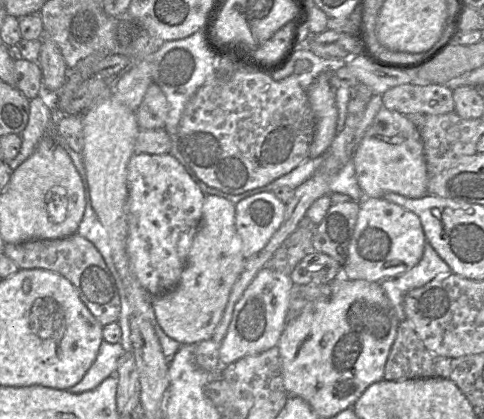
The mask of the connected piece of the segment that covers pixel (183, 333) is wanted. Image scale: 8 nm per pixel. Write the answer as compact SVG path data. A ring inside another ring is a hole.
M205 195L202 218L178 283L172 289L151 297L154 315L164 333L181 345L191 345L211 338L223 317L231 290L244 263L242 241L235 225L235 204L225 198Z

